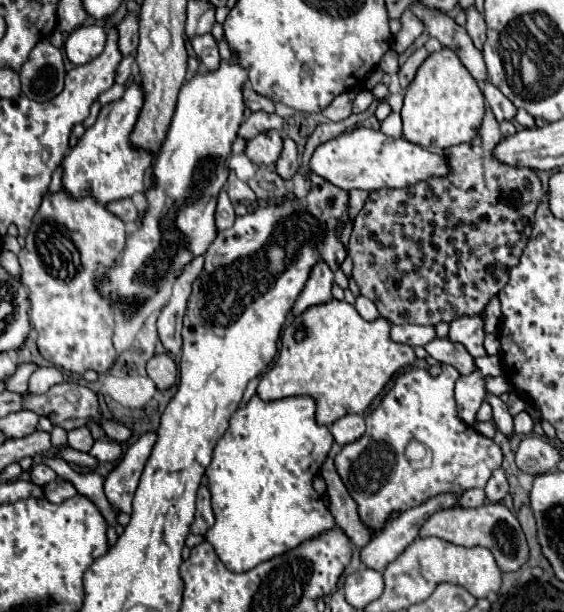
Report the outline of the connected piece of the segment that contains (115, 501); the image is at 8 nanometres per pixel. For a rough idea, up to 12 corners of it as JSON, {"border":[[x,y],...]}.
{"border":[[157,434],[129,448],[103,482],[115,512],[131,512],[131,500]]}

